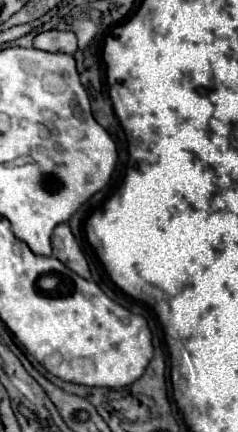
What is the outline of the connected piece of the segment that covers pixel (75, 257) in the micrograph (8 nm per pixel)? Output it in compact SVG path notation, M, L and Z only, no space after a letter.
M60 223L54 233L52 233L52 247L54 247L54 257L64 261L74 273L78 273L84 279L90 279L90 269L88 263L68 227L68 223Z

